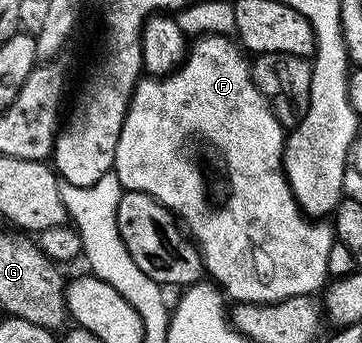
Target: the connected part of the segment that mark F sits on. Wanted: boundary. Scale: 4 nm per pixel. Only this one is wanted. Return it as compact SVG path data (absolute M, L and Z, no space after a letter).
M206 35L192 42L191 48L185 54L185 60L172 73L146 76L133 88L133 98L129 101L129 110L121 128L119 143L115 147L112 172L117 174L122 190L143 191L173 212L173 216L179 219L201 253L204 272L214 277L210 278L220 286L230 302L270 305L283 299L304 297L324 290L331 277L328 273L327 257L335 242L332 224L325 219L310 219L299 207L287 183L285 170L281 167L281 152L285 150L286 136L286 130L273 114L269 101L259 91L259 87L255 87L250 58L242 52L238 42L225 35Z

